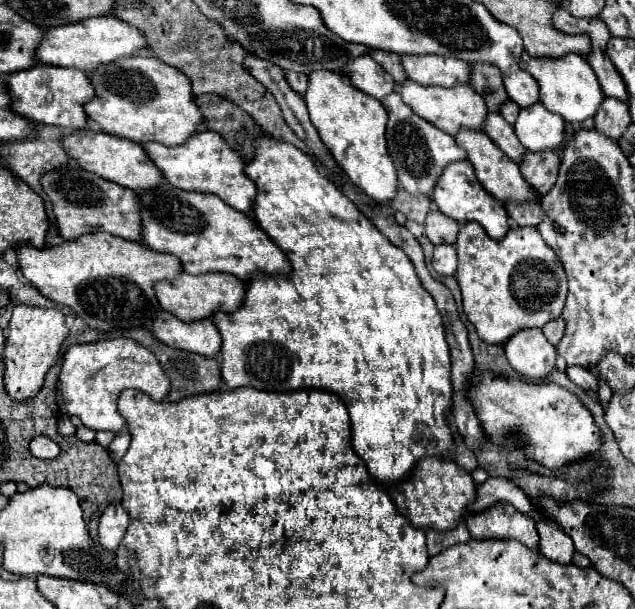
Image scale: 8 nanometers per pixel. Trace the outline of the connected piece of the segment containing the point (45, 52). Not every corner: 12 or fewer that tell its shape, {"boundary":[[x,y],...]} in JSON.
{"boundary":[[102,16],[52,28],[38,62],[92,72],[146,50],[138,28]]}

